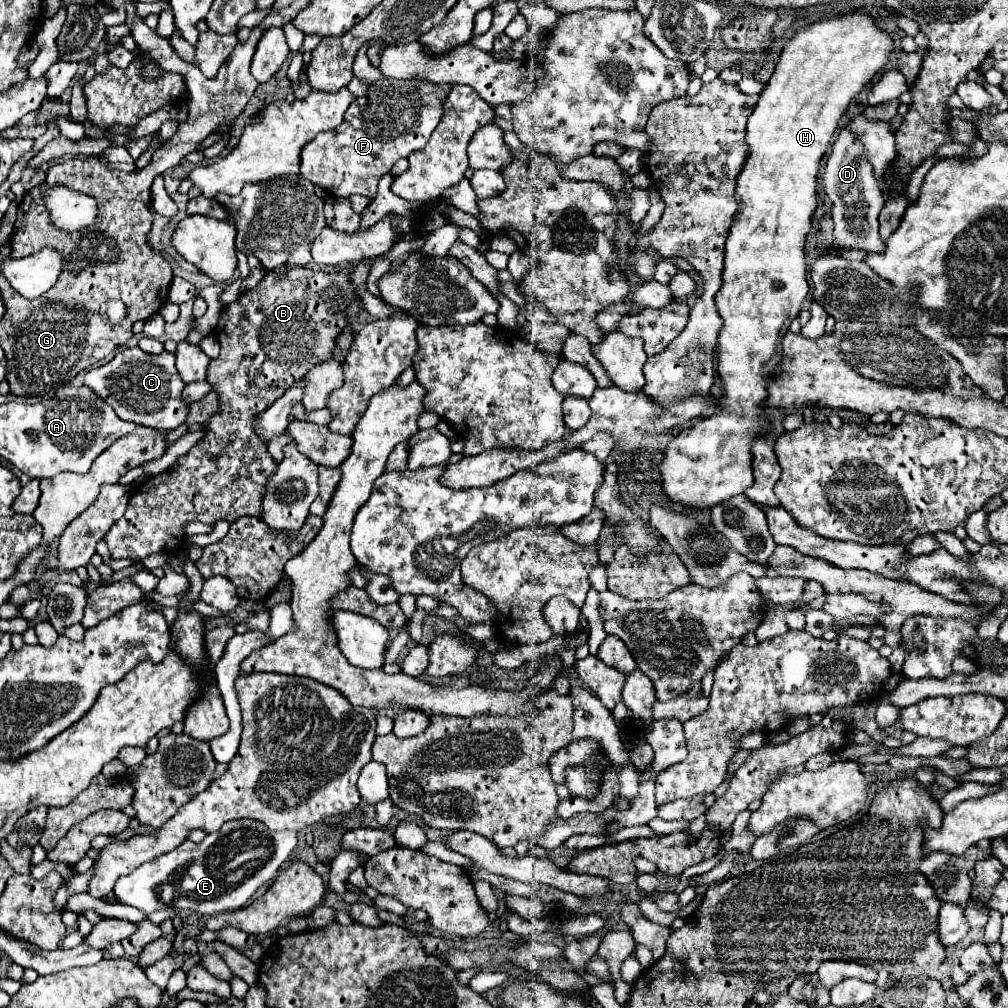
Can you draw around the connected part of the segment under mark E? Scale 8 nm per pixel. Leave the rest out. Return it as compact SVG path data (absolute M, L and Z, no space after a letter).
M233 819L219 831L207 833L201 843L183 841L169 853L139 865L129 875L117 879L115 901L153 913L167 907L191 909L201 915L219 915L247 905L253 893L269 883L297 845L295 831L269 831L261 821Z

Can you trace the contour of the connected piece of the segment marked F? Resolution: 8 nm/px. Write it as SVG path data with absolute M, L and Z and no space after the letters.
M379 79L373 85L369 85L367 95L357 97L353 105L347 109L343 123L333 129L319 133L311 143L307 143L301 151L301 175L309 177L309 181L317 183L321 189L325 189L329 195L335 197L351 197L353 193L375 197L377 183L381 175L389 173L395 161L409 157L411 153L423 149L435 131L441 115L443 115L443 99L449 95L453 85L445 83L425 83L419 79Z

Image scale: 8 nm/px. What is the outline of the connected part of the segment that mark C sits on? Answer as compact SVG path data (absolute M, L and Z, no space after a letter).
M139 347L123 349L107 365L89 369L85 375L85 385L107 405L111 405L123 421L173 431L185 421L189 413L189 407L181 401L181 389L185 383L175 369L175 355L167 351L149 355Z

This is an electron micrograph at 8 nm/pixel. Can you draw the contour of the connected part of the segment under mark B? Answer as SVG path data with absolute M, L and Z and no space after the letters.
M293 267L293 269L289 269L289 271L283 273L283 275L277 275L275 271L269 271L269 273L257 283L257 287L253 287L253 289L247 291L247 293L241 293L237 301L233 301L233 303L229 303L229 305L223 307L223 311L221 311L221 327L219 327L219 323L217 323L217 327L213 329L213 335L215 335L215 337L219 339L219 343L221 343L221 355L211 361L211 365L209 365L209 375L207 375L209 383L211 383L215 389L219 389L219 411L205 423L205 427L207 427L205 437L203 437L185 457L181 457L181 459L179 459L175 465L171 465L165 473L159 473L159 475L147 479L145 485L141 483L141 485L131 493L125 515L123 515L119 521L115 521L113 527L109 529L109 533L105 535L105 541L107 541L107 545L109 545L109 551L111 551L111 557L113 557L113 559L139 559L139 557L147 557L147 555L151 555L151 553L167 553L167 555L169 555L169 553L175 553L173 549L177 549L181 543L185 543L183 527L185 527L185 523L189 523L189 521L201 521L201 523L205 523L205 525L215 527L217 521L233 523L235 519L239 519L239 517L243 517L243 515L253 515L253 517L259 517L259 515L261 515L261 497L263 497L263 491L265 491L263 487L265 487L267 477L275 471L275 461L269 457L265 445L257 445L257 441L253 441L253 417L257 417L257 413L265 411L265 407L269 407L269 405L271 405L275 399L279 399L295 381L299 381L299 379L307 373L309 365L315 365L317 361L325 361L325 357L331 357L333 347L335 347L335 337L341 333L341 329L343 329L347 323L351 323L351 321L357 317L359 305L361 305L361 303L359 303L357 291L353 289L353 283L349 281L349 277L347 277L345 273L315 273L315 271L307 269L307 267Z

